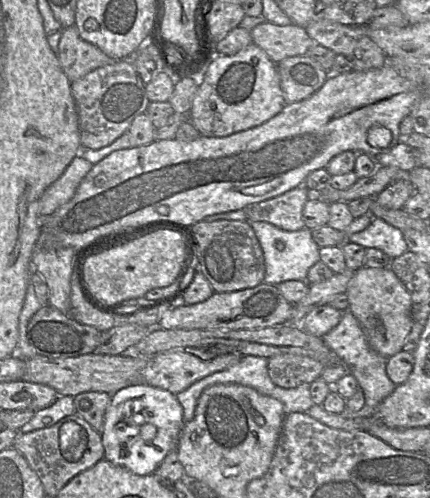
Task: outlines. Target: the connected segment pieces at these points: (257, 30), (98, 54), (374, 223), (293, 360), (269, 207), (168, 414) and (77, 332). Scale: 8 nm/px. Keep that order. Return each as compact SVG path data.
M265 21L255 26L250 33L253 43L276 64L287 57L306 55L316 44L304 27L293 23L280 26Z
M75 24L62 28L57 57L70 82L84 77L97 68L119 61L106 55L97 46L83 40Z
M373 218L366 229L347 236L347 240L380 249L391 259L408 251L403 232L380 218Z
M280 354L268 358L268 374L271 381L281 388L295 388L301 384L311 384L319 379L325 365L313 358Z
M303 184L279 196L251 204L244 209L247 221L264 221L287 231L300 230L305 227L302 211L311 196Z
M137 384L111 395L100 432L104 458L140 475L154 474L165 456L176 449L184 426L183 408L176 395L147 384Z
M50 305L42 306L32 317L27 327L27 341L40 356L48 358L70 358L91 354L97 347L102 332L95 327L81 324L53 308Z

